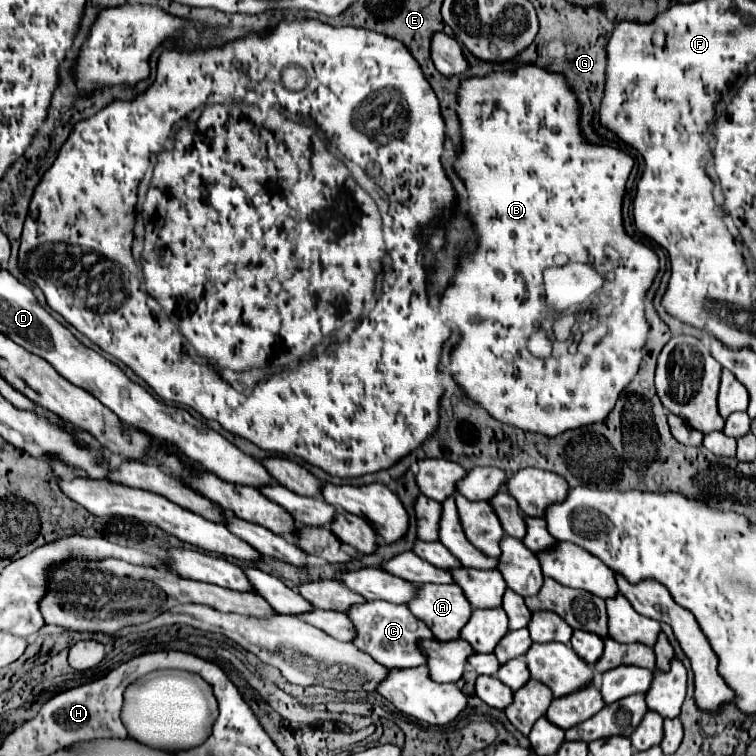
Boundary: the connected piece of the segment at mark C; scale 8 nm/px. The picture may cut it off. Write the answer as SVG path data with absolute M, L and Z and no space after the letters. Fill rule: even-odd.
M375 600L375 602L365 602L361 606L353 606L347 614L357 630L357 638L353 640L353 644L363 652L371 654L379 664L399 670L427 664L425 654L419 648L419 640L427 640L427 638L437 640L437 638L433 636L433 632L425 622L421 622L411 614L407 606L395 606L389 602Z

